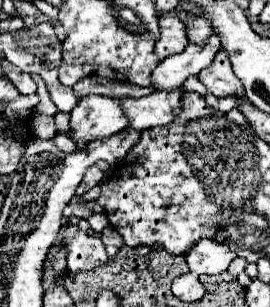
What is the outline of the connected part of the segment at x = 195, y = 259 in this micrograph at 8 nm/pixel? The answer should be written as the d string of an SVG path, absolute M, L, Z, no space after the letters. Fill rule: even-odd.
M203 238L189 254L185 254L187 264L195 276L201 274L221 274L229 268L235 254L227 250L225 244L211 242L209 238Z

